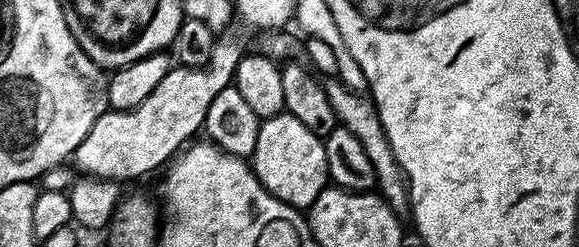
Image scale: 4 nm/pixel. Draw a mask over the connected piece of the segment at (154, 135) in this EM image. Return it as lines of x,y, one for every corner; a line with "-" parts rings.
218,37
213,44
211,60
205,67
174,65
163,76
163,80
159,81
155,90
133,110
106,110
103,116
95,120
95,124
91,124
91,132
87,132
83,144
79,144
74,152
72,161
77,162
79,168
76,166
76,169
82,175
109,178
120,184
125,182
124,178
141,178
152,170
160,171
194,137
192,134
204,127
211,100
215,100
223,88
231,85
233,73
242,56
243,49
235,39

